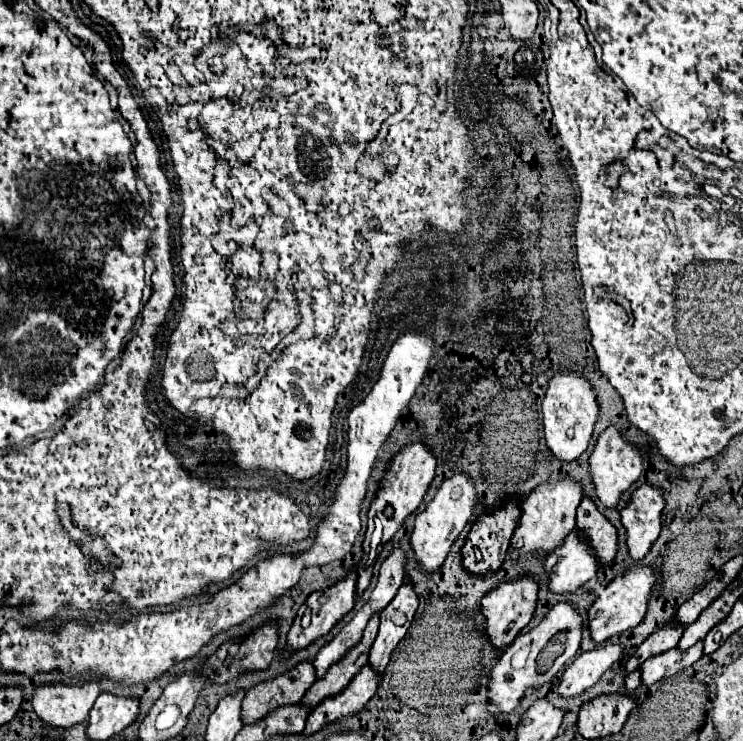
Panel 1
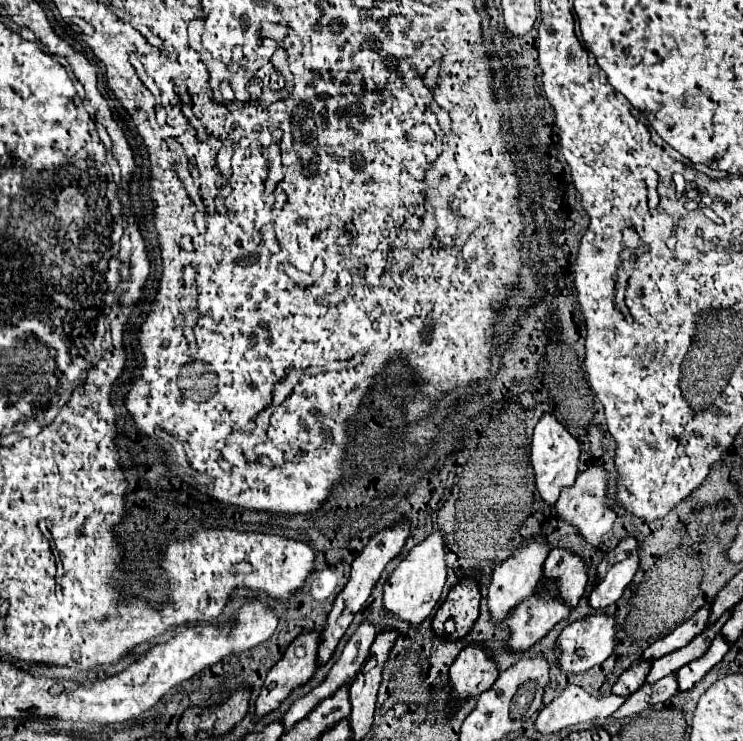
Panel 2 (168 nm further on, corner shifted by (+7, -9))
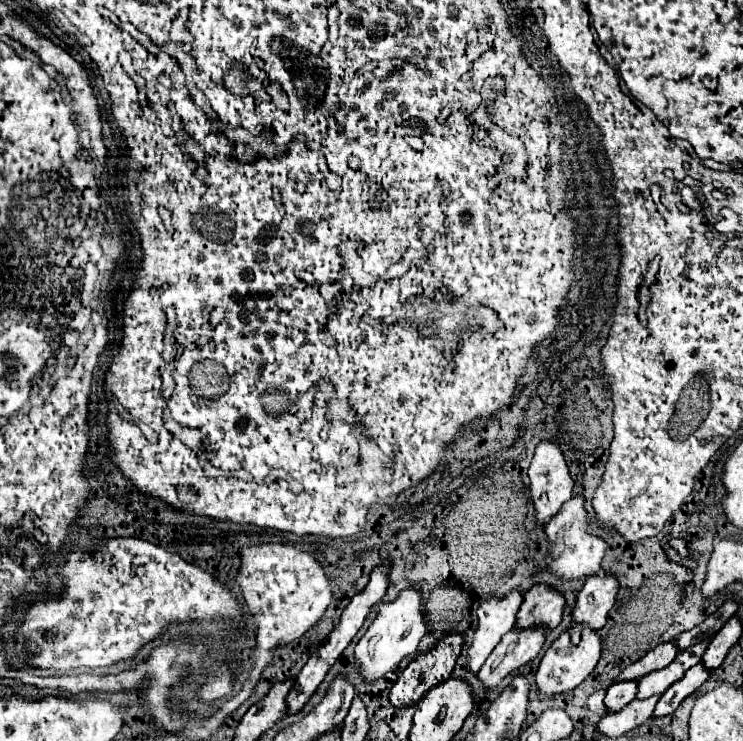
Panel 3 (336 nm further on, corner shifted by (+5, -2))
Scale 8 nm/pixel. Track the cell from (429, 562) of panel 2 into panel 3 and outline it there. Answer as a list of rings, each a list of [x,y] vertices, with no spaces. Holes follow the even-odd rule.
[[[407,586],[403,588],[395,600],[391,602],[379,602],[379,610],[363,638],[359,640],[355,648],[355,660],[363,668],[363,676],[367,682],[375,682],[383,678],[389,670],[397,668],[399,662],[415,654],[419,640],[425,636],[427,626],[425,626],[425,614],[423,614],[425,598],[421,594],[419,586]]]

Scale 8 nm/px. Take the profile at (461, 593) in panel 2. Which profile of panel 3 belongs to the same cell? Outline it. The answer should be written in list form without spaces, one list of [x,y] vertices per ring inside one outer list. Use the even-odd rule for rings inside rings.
[[[447,632],[441,636],[441,640],[435,642],[433,650],[427,650],[423,654],[419,654],[417,658],[413,658],[409,662],[409,666],[401,672],[399,680],[395,682],[395,686],[391,688],[391,704],[403,708],[409,704],[417,704],[419,698],[423,698],[423,694],[427,694],[427,690],[435,684],[439,684],[443,678],[451,676],[451,670],[455,666],[455,660],[459,658],[461,650],[465,646],[465,634],[463,632]]]

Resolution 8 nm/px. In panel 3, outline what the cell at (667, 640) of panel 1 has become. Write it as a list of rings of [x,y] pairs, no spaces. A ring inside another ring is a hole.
[[[623,680],[623,682],[615,682],[607,688],[607,708],[609,712],[621,710],[623,706],[627,706],[633,698],[637,696],[637,680]]]

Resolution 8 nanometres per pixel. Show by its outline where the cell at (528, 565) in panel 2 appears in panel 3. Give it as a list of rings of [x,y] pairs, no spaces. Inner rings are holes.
[[[515,588],[501,598],[489,596],[485,602],[481,602],[481,606],[475,612],[479,618],[479,626],[469,648],[467,666],[471,672],[479,672],[479,668],[485,664],[487,656],[499,644],[503,634],[515,626],[521,604],[523,604],[521,588]]]

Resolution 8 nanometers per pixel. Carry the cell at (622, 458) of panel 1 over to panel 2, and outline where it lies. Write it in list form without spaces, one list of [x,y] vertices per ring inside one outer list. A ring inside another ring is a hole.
[[[593,465],[589,467],[585,473],[581,473],[575,481],[575,485],[571,489],[565,489],[555,505],[557,509],[557,517],[563,519],[565,523],[573,525],[577,529],[577,533],[585,539],[585,543],[595,549],[601,543],[601,537],[605,533],[611,531],[613,521],[615,521],[615,513],[613,509],[607,505],[607,497],[605,497],[605,489],[607,489],[607,471],[603,471],[601,467]]]

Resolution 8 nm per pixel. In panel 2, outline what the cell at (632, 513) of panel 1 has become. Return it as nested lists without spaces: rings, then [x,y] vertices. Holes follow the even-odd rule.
[[[633,537],[623,539],[597,567],[597,583],[589,593],[589,607],[603,609],[613,605],[631,583],[639,569],[639,543]]]

